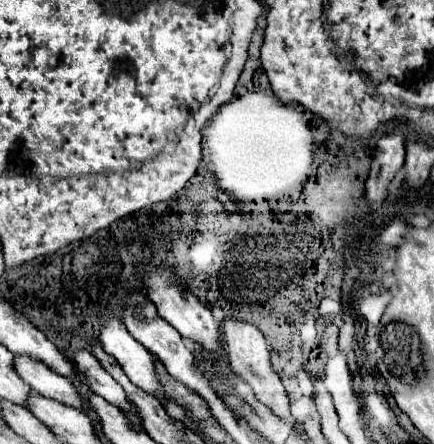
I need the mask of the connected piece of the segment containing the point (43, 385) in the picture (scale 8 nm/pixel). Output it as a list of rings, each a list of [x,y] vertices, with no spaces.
[[[27,354],[15,356],[15,372],[41,396],[49,396],[53,400],[59,400],[67,406],[83,410],[83,400],[77,394],[73,382],[69,378],[59,376],[55,370],[51,370],[47,364],[39,362],[37,358],[31,358]]]

